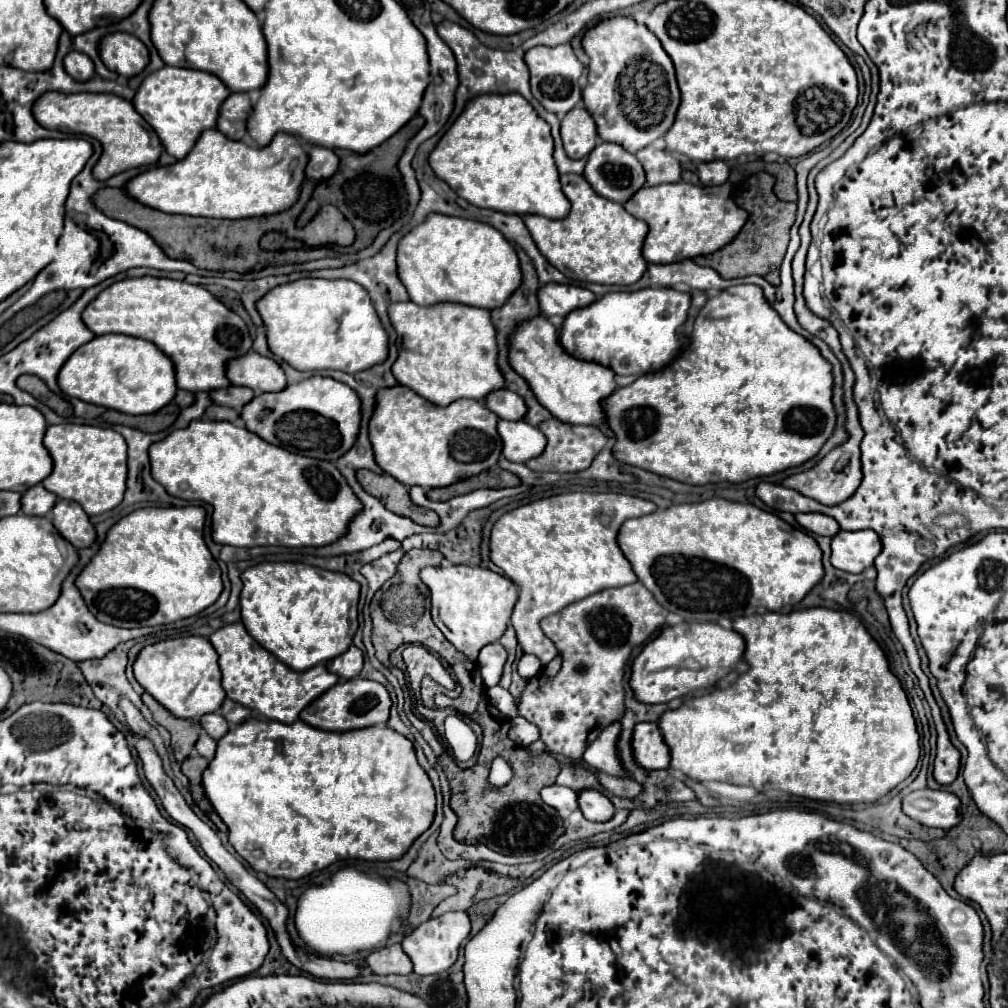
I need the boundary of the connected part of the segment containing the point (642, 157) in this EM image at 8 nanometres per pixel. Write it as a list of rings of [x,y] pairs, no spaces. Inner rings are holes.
[[[664,136],[658,138],[650,146],[642,148],[636,156],[646,170],[648,186],[680,182],[682,180],[682,167],[679,158],[688,158],[683,154],[670,152],[666,148]]]

